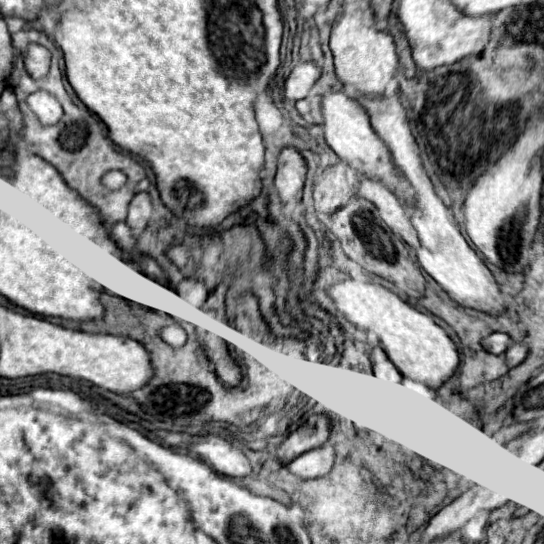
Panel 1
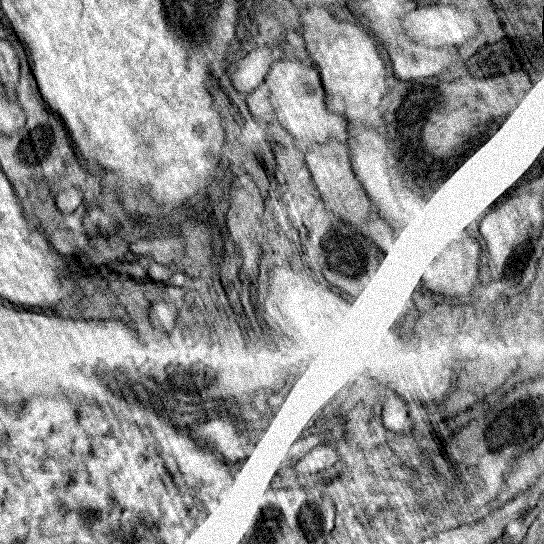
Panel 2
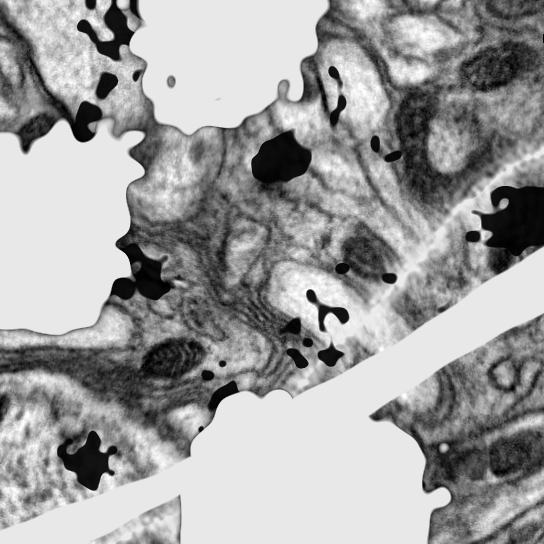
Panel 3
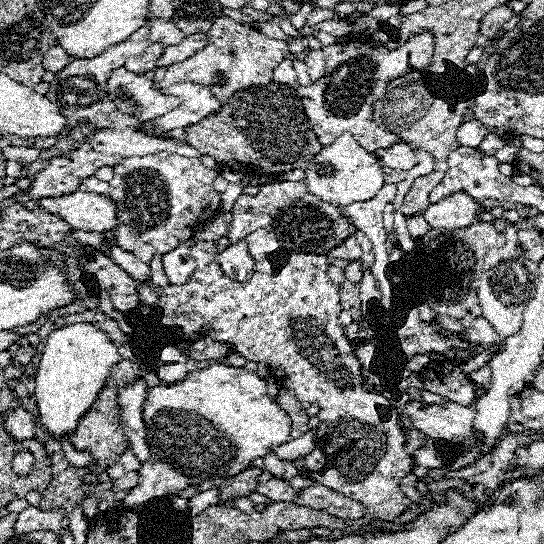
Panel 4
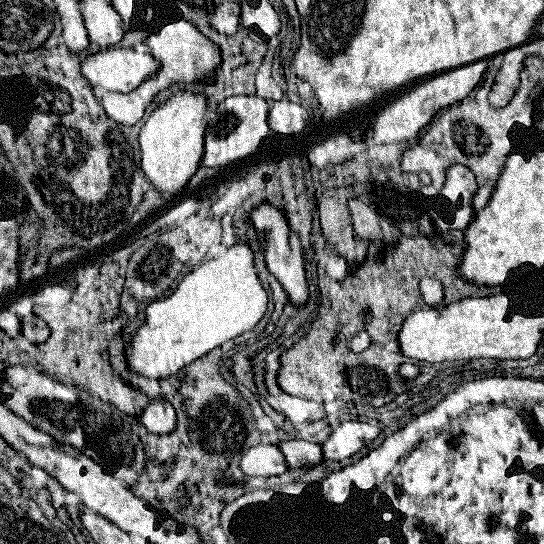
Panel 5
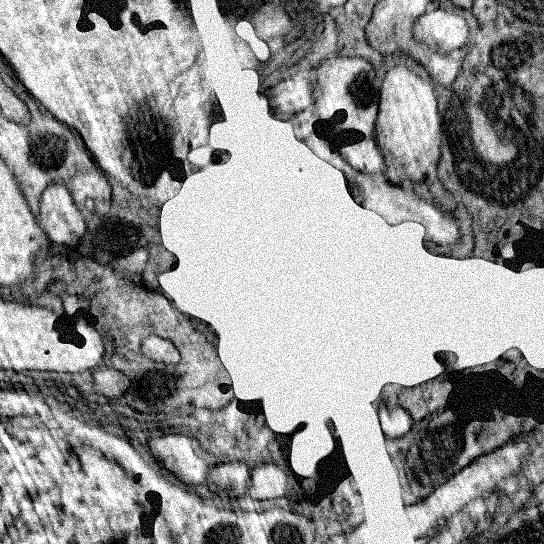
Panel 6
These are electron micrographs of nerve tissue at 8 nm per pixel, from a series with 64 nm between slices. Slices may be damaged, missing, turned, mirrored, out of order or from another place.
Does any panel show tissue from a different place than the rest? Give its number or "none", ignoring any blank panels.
4

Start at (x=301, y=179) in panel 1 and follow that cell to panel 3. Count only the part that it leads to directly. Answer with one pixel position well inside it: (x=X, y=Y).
(x=246, y=244)

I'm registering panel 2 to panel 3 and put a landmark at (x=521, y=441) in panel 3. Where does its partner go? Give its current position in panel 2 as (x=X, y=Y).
(x=516, y=412)

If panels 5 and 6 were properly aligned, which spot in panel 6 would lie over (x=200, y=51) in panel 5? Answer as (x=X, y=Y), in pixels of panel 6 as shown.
(x=391, y=9)

